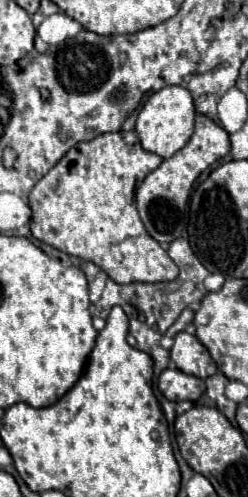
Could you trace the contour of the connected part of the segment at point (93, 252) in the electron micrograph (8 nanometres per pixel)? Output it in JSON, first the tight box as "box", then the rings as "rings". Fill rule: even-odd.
{"box":[29,131,177,283],"rings":[[[135,131],[103,133],[93,141],[77,143],[29,193],[33,237],[95,263],[115,283],[177,279],[177,265],[145,231],[135,207],[137,183],[155,171],[161,161],[159,155],[141,147]]]}

